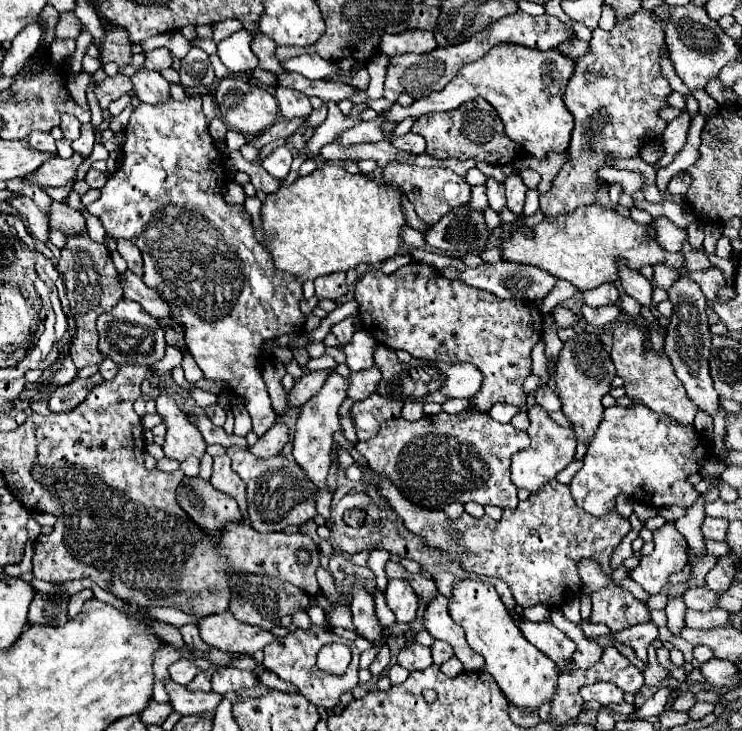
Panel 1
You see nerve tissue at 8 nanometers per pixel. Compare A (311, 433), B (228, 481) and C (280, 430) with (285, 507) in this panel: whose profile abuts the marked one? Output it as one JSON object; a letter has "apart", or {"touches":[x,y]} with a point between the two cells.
{"A":{"touches":[310,480]},"B":{"touches":[245,487]},"C":{"touches":[262,458]}}

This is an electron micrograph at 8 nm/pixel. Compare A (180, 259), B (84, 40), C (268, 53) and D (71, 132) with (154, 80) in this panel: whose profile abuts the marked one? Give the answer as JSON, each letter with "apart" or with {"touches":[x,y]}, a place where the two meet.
{"A":{"touches":[156,103]},"B":"apart","C":"apart","D":"apart"}

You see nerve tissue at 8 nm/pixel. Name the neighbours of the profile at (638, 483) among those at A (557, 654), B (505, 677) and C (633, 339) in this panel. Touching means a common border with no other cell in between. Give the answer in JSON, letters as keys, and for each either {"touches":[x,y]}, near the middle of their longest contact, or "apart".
{"A":"apart","B":"apart","C":{"touches":[663,414]}}

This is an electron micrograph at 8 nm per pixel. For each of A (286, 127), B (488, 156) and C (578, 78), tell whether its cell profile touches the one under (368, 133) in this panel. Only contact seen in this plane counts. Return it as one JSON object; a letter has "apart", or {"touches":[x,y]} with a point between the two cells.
{"A":"apart","B":{"touches":[495,111]},"C":{"touches":[567,108]}}

